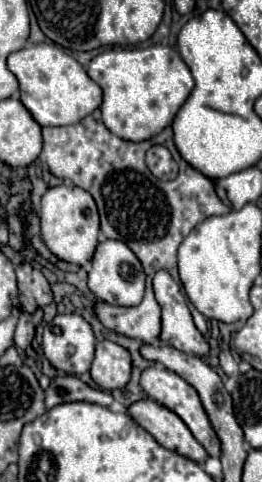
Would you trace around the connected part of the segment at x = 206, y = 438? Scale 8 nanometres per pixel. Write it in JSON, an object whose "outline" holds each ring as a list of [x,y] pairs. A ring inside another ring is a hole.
{"outline":[[[153,365],[153,367],[147,367],[147,369],[141,373],[141,387],[143,387],[143,391],[147,393],[149,399],[153,399],[153,401],[161,403],[163,407],[171,409],[173,413],[177,413],[177,415],[183,419],[183,423],[189,427],[189,431],[193,433],[193,437],[205,447],[205,451],[207,451],[211,457],[219,457],[219,453],[221,453],[221,449],[219,449],[219,439],[217,439],[217,435],[215,435],[215,431],[213,431],[211,423],[209,423],[209,417],[207,417],[207,413],[205,413],[205,409],[203,409],[203,405],[201,405],[201,399],[199,399],[197,391],[195,391],[185,379],[181,379],[179,375],[175,375],[175,373],[169,371],[169,369],[163,369],[163,367]]]}

